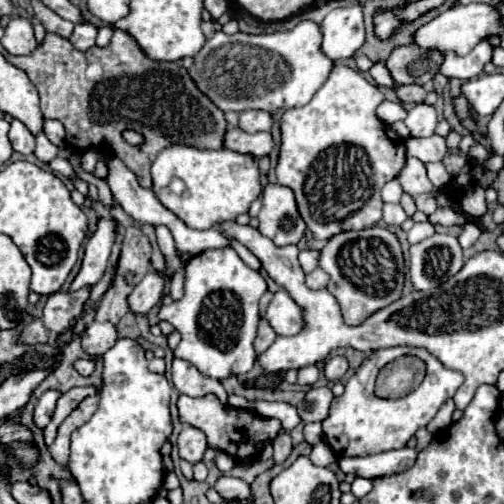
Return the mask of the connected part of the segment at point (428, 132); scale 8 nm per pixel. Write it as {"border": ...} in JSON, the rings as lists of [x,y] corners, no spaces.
{"border":[[[419,103],[407,113],[405,125],[409,129],[409,137],[431,137],[437,127],[437,113],[431,105]]]}

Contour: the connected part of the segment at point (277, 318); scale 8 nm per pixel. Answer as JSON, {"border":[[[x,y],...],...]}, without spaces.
{"border":[[[279,289],[273,295],[265,317],[277,335],[297,335],[305,325],[303,309],[291,299],[285,289]]]}

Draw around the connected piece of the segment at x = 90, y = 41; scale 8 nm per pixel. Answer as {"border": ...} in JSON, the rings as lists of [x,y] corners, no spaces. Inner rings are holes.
{"border":[[[83,23],[83,25],[75,25],[75,31],[69,37],[69,41],[75,49],[87,51],[89,47],[95,45],[95,37],[97,37],[97,27],[89,25],[89,23]]]}

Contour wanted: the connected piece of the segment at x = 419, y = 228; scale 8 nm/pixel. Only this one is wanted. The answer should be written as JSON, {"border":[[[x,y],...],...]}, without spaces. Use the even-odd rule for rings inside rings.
{"border":[[[425,221],[425,223],[415,223],[411,227],[411,231],[407,233],[407,237],[409,237],[409,243],[413,245],[413,243],[419,243],[419,241],[431,237],[433,233],[435,233],[435,225],[429,223],[429,221]]]}

